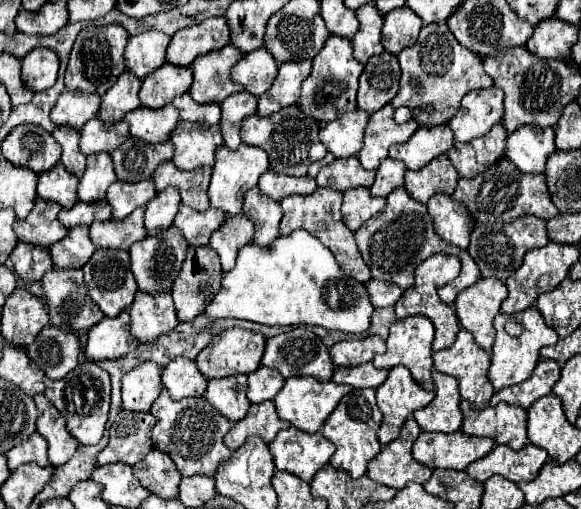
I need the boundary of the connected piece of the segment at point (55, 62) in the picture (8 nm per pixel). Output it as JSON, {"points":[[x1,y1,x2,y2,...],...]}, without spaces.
{"points":[[35,48,23,58,23,84,33,90,41,92,55,84,59,70,59,56,51,48]]}

